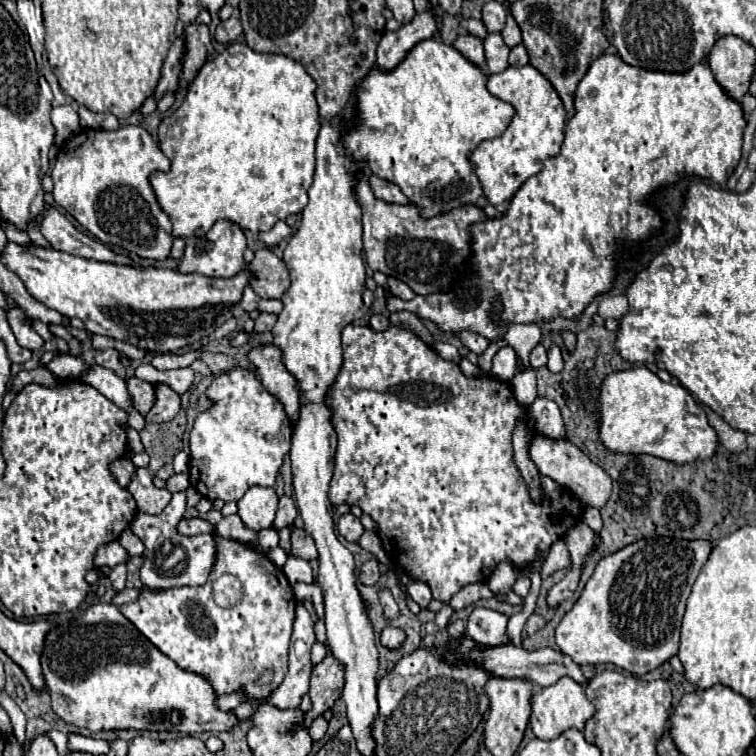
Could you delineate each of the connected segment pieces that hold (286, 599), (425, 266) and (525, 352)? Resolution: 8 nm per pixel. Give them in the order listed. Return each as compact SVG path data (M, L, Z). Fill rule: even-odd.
M217 538L217 562L207 584L161 592L145 590L137 602L123 604L119 610L147 640L151 640L165 656L175 660L177 666L209 678L217 694L243 690L251 700L265 698L285 677L289 638L295 618L295 598L291 586L279 566L255 548L237 540ZM223 574L233 574L243 584L243 598L231 608L217 606L211 594L213 582ZM265 670L271 670L271 682L257 684L261 672Z
M363 170L357 172L355 198L363 210L363 250L371 270L381 270L387 276L397 276L415 294L433 294L445 290L457 268L465 266L469 256L469 224L481 222L487 216L477 206L459 206L451 212L423 218L421 208L415 204L397 206L387 204L373 196L369 178Z
M513 324L513 326L507 326L505 336L501 338L501 342L511 344L515 348L515 352L521 358L525 370L531 368L529 354L539 344L539 340L541 340L541 330L539 330L537 324Z

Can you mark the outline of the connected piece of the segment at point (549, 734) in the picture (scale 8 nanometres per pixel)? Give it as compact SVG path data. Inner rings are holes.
M561 678L557 684L535 692L531 698L531 706L533 706L533 710L531 710L529 724L531 724L533 734L541 740L553 740L569 728L583 730L585 722L595 714L595 706L587 700L585 688L577 682L573 682L571 678Z

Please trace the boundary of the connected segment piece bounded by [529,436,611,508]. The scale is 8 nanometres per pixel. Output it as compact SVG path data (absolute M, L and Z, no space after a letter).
M533 436L531 444L529 444L529 456L537 464L537 468L543 476L549 476L553 482L567 488L583 506L601 508L609 500L609 494L611 494L609 476L597 464L589 462L589 458L585 458L585 454L581 454L581 450L577 450L569 440Z

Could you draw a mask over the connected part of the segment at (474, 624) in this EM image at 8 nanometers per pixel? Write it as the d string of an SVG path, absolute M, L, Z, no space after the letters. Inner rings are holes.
M475 608L467 622L469 638L477 638L477 642L489 642L489 646L497 646L497 642L509 642L505 634L507 616L489 608Z

